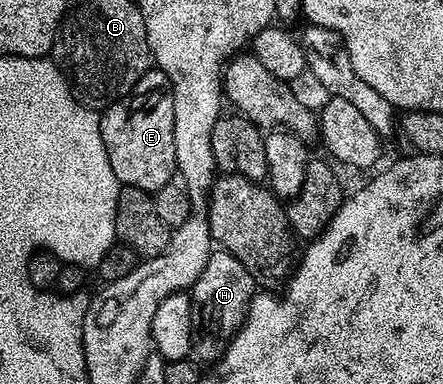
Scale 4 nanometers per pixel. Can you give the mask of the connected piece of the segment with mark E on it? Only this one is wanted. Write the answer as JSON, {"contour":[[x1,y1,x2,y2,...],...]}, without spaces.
{"contour":[[147,70,126,97,100,114,100,131,110,156,110,168,114,168,121,186,155,192,173,181,178,170,174,152,174,92,166,72]]}

